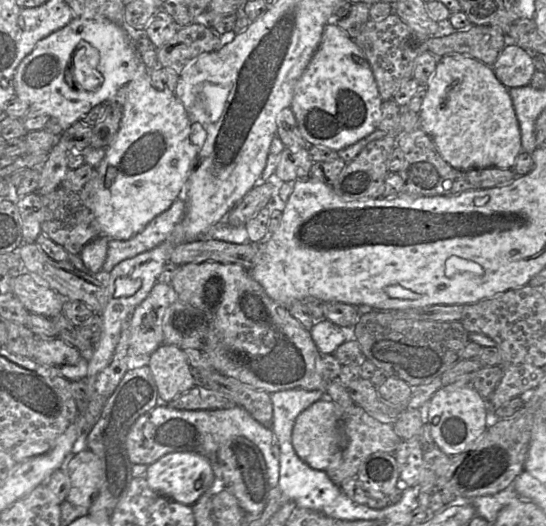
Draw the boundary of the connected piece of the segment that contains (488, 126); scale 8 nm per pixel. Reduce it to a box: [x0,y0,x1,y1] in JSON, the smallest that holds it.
[419,54,522,170]

